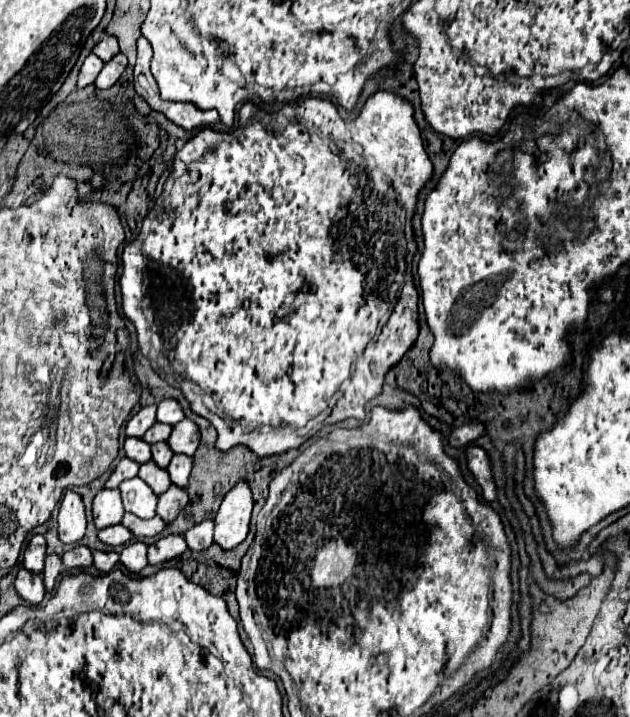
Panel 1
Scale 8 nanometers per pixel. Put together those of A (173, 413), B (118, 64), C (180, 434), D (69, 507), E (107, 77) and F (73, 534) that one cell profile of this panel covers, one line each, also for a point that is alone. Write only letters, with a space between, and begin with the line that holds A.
A
B E
C
D F

